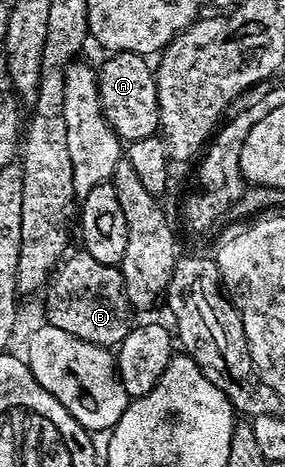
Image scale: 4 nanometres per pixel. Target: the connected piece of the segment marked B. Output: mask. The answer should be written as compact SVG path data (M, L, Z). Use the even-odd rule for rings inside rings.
M77 249L77 252L71 255L52 272L44 288L44 322L88 343L98 343L100 347L110 349L116 348L125 339L127 330L127 304L125 291L121 288L120 270L116 266L103 265L103 261L95 261L95 257L91 257L91 253L84 249Z

